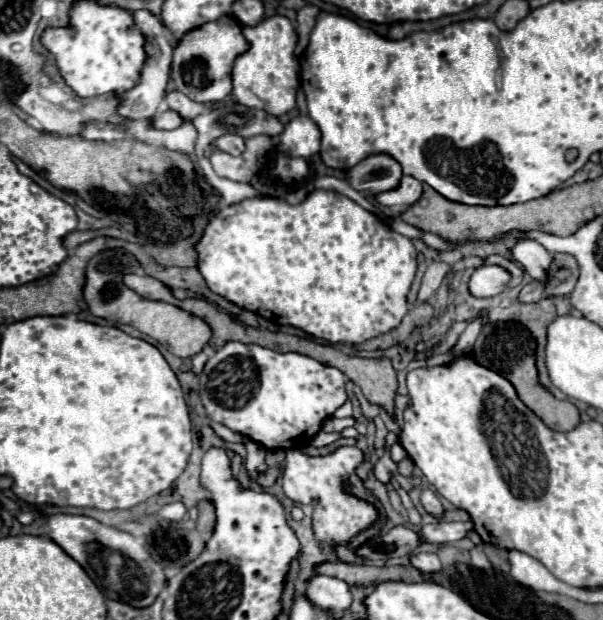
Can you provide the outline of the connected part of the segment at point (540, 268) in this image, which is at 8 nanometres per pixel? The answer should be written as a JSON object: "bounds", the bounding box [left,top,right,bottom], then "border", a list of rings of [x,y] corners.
{"bounds":[510,240,552,280],"border":[[[522,240],[510,248],[510,254],[512,260],[522,264],[528,276],[532,276],[534,280],[546,280],[546,268],[550,266],[552,254],[546,248],[542,248],[542,244],[534,240]]]}

